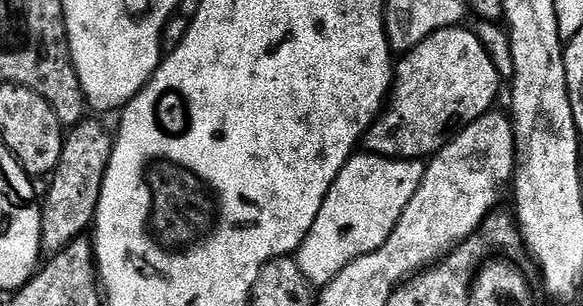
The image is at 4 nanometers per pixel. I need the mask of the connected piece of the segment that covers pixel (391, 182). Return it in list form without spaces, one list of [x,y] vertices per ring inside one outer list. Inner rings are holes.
[[[360,151],[353,155],[342,167],[340,176],[334,179],[334,183],[318,211],[318,219],[314,219],[314,227],[310,227],[303,243],[294,254],[294,260],[300,265],[308,282],[313,286],[316,284],[316,287],[323,287],[360,256],[370,255],[382,248],[387,237],[395,230],[395,225],[399,223],[403,209],[418,191],[425,166],[425,162],[420,159],[379,157],[377,153],[367,151]]]

